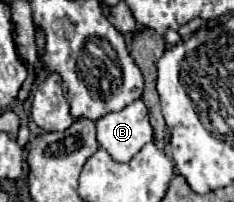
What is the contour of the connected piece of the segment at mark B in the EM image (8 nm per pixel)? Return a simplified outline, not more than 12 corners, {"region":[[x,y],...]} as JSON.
{"region":[[141,100],[95,124],[99,146],[129,162],[153,128]]}

